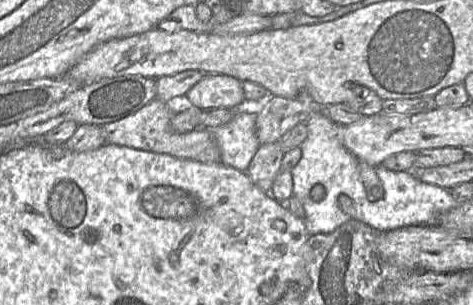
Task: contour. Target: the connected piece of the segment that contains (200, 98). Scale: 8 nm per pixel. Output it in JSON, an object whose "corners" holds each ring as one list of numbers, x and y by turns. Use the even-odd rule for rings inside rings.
{"corners":[[210,74,186,93,182,103,202,110,234,110,245,101,242,81,228,75]]}

